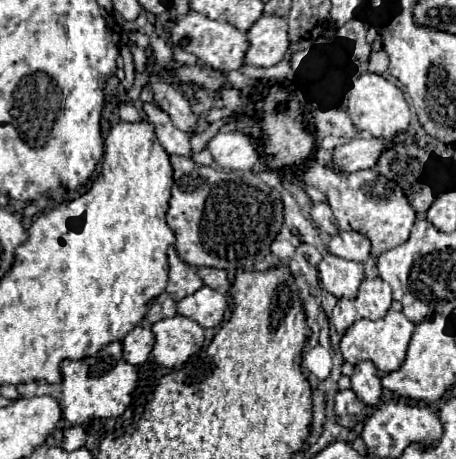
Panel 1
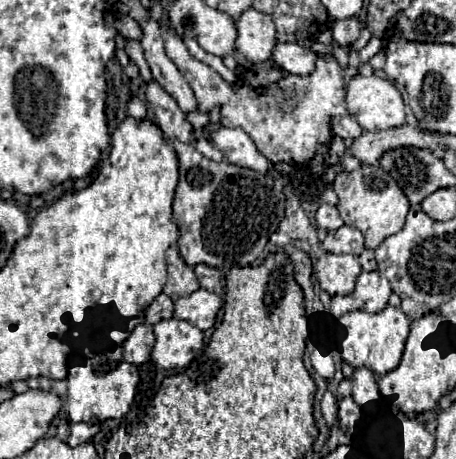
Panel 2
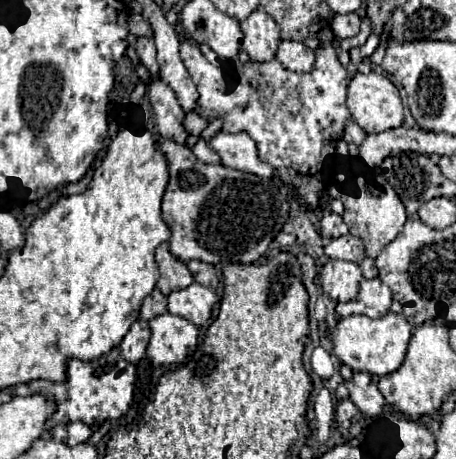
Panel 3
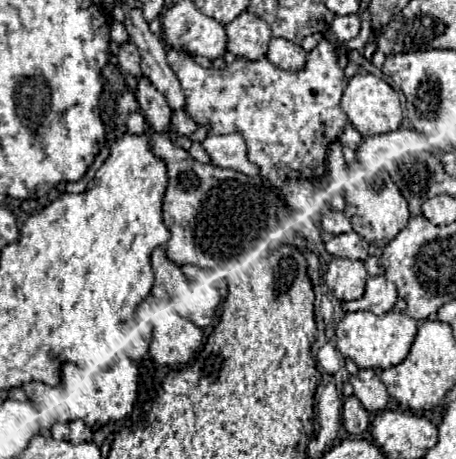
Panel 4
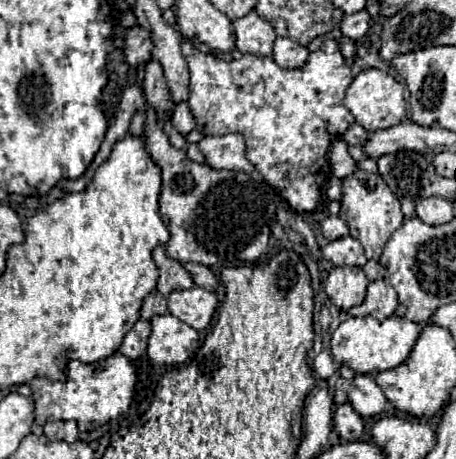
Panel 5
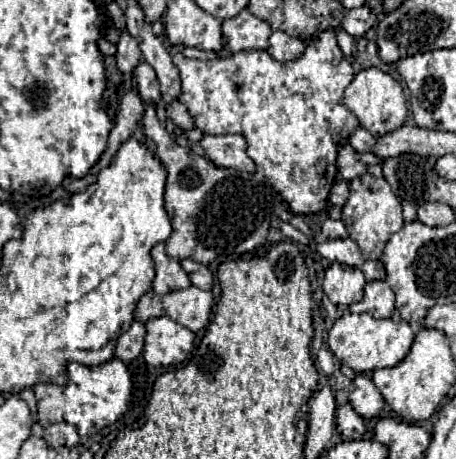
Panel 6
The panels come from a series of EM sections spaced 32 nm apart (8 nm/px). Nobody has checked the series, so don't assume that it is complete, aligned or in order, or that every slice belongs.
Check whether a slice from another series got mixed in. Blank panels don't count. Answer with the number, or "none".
none

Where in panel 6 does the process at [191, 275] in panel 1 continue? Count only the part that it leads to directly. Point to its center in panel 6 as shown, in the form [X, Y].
[170, 277]

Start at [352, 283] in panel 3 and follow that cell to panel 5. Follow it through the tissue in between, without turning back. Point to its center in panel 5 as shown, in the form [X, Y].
[347, 287]

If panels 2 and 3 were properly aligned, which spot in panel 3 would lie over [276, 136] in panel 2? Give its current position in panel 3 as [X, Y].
[282, 141]

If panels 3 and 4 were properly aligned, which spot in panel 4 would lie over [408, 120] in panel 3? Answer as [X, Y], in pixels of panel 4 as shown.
[405, 124]

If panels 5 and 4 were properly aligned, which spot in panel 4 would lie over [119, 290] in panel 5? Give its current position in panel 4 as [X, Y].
[112, 293]

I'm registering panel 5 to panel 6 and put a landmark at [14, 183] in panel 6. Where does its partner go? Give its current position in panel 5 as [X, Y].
[11, 182]

